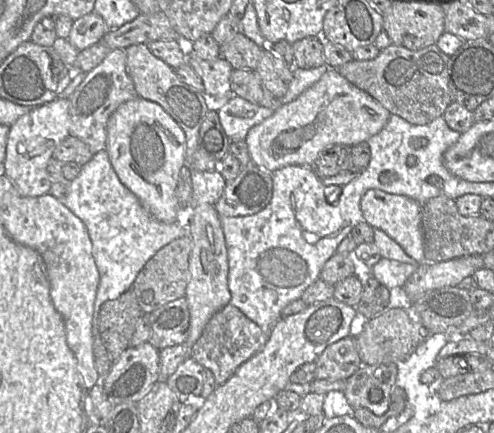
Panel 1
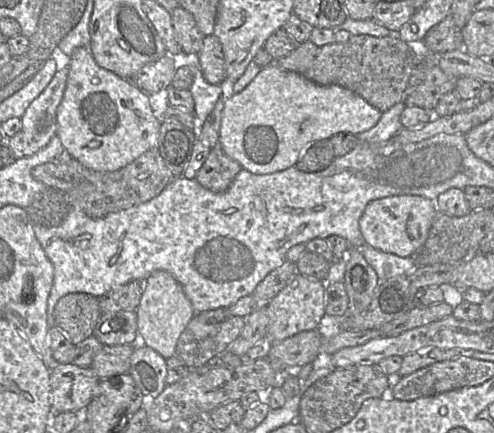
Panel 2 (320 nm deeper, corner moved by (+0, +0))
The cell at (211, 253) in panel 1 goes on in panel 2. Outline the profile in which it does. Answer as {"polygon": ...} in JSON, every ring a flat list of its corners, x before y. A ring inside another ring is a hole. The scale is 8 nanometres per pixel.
{"polygon":[[157,270,146,278,145,289,136,308,138,333,144,346,152,348,164,359,175,356,177,341,181,333,196,315,181,284,173,275]]}

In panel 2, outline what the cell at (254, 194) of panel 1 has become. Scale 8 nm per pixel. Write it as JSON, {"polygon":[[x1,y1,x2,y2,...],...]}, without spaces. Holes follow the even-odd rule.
{"polygon":[[215,147,210,149,195,179,204,188,221,193,229,188,241,170,239,163,228,157,220,147]]}

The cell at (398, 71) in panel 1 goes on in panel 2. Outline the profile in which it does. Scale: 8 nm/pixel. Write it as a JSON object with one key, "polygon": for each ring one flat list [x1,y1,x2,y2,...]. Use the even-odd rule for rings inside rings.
{"polygon":[[352,35,344,43,323,46,307,41,300,43,297,49,287,56,275,59,275,63,280,67,299,73,319,85,339,85,353,91,382,113,395,104,404,102,412,70,421,62,422,57,417,56,407,42,390,36,379,38,371,35]]}

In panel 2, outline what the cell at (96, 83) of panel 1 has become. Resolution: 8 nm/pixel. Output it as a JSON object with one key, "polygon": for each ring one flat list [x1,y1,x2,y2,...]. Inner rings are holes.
{"polygon":[[68,67,59,70,21,117,22,127,6,145,15,160,29,157,44,148,57,135,57,108,66,88]]}

